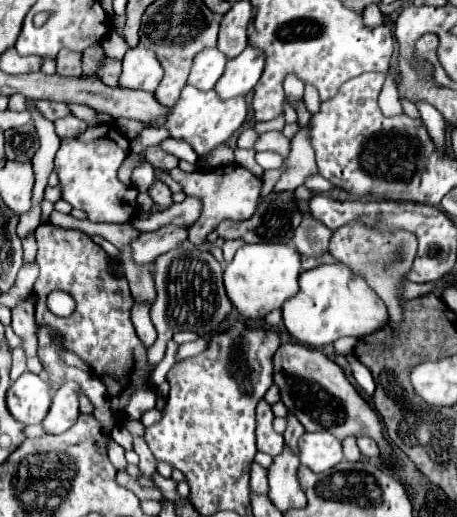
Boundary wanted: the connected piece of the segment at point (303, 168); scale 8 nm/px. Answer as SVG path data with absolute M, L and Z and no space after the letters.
M308 128L300 130L290 144L290 154L286 158L286 170L282 172L280 180L276 182L274 190L296 190L304 184L304 178L316 174L316 162L314 162L314 150L308 142Z

